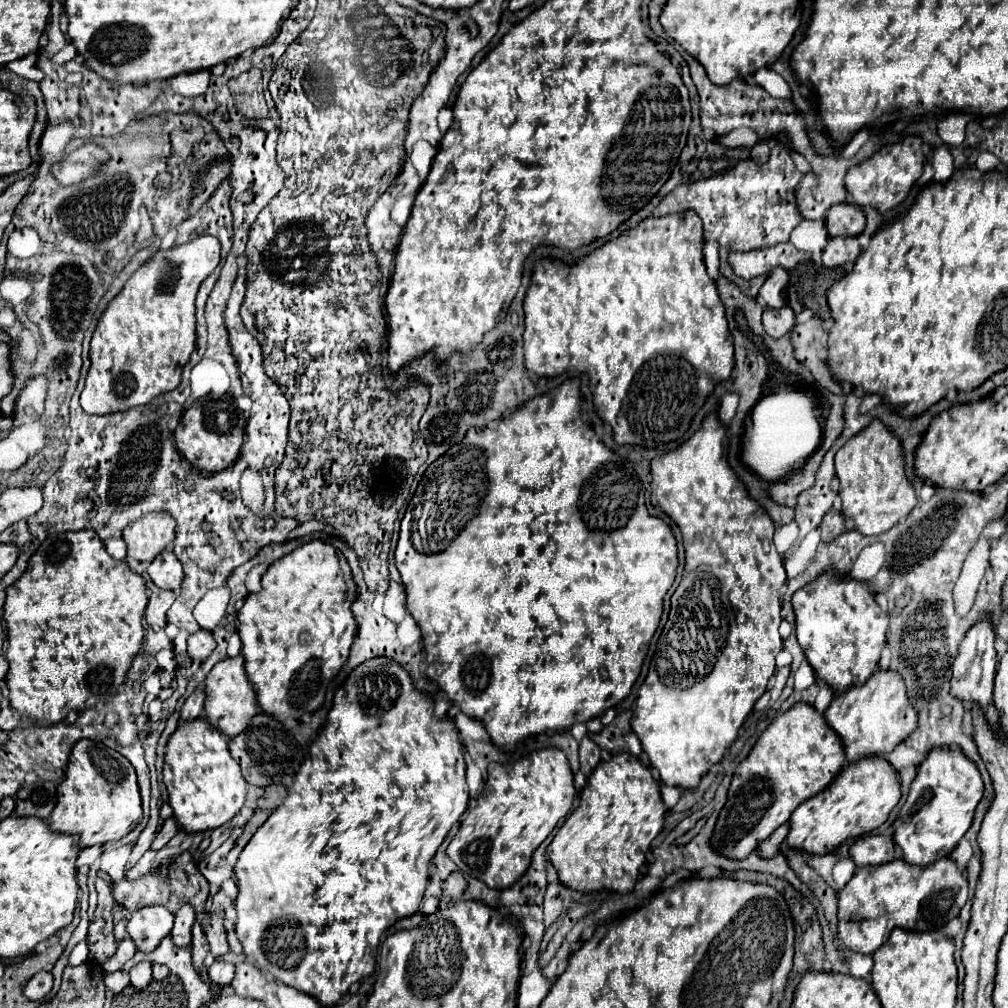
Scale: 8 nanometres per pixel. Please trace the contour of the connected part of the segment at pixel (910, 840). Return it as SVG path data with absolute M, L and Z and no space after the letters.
M929 751L917 769L909 795L893 823L893 841L901 849L901 859L909 865L927 867L941 857L949 857L953 847L971 827L977 803L983 797L983 779L973 761L963 751Z

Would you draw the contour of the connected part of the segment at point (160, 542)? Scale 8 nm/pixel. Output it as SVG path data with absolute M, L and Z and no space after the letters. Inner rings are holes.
M149 513L123 529L127 557L151 563L175 539L175 519L169 513Z

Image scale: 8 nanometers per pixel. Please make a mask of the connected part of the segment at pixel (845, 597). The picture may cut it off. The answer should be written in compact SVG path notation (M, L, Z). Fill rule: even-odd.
M821 575L819 579L815 579L815 583L809 583L805 589L793 595L793 607L797 641L805 651L805 657L813 667L817 681L825 683L835 693L843 693L855 685L863 685L877 669L889 627L889 615L887 611L879 609L879 605L875 603L875 595L869 591L869 585L861 581L847 581L847 577L843 575Z

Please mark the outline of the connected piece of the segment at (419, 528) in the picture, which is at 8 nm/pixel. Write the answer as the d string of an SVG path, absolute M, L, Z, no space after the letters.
M569 379L561 387L527 401L513 415L501 419L497 429L473 427L467 431L463 443L451 447L447 455L441 455L427 467L401 519L395 567L405 587L407 609L423 633L423 649L427 653L425 675L437 683L465 715L481 721L499 749L513 753L515 743L539 735L545 729L559 731L569 729L575 723L587 723L589 719L601 717L629 695L641 673L651 637L657 631L663 613L663 597L675 581L677 541L663 519L649 517L643 485L633 471L633 465L607 449L593 429L579 417L579 381Z

